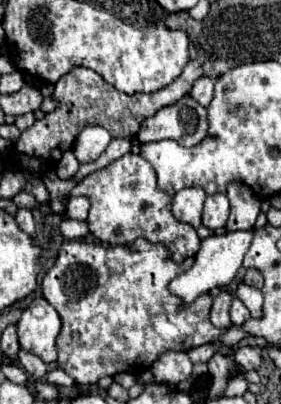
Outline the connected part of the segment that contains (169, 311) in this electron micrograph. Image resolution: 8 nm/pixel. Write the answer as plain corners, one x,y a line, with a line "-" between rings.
136,239
130,249
82,241
64,243
54,267
42,279
44,299
60,313
62,319
62,331
58,337
58,367
62,367
78,385
94,385
106,375
124,371
140,375
148,371
154,359
164,351
190,351
192,347
210,343
214,337
222,335
224,329
216,329
210,323
210,295
200,295
194,303
180,309
180,299
168,291
168,283
190,265
192,259
178,265
170,259
164,245
152,245
144,239

